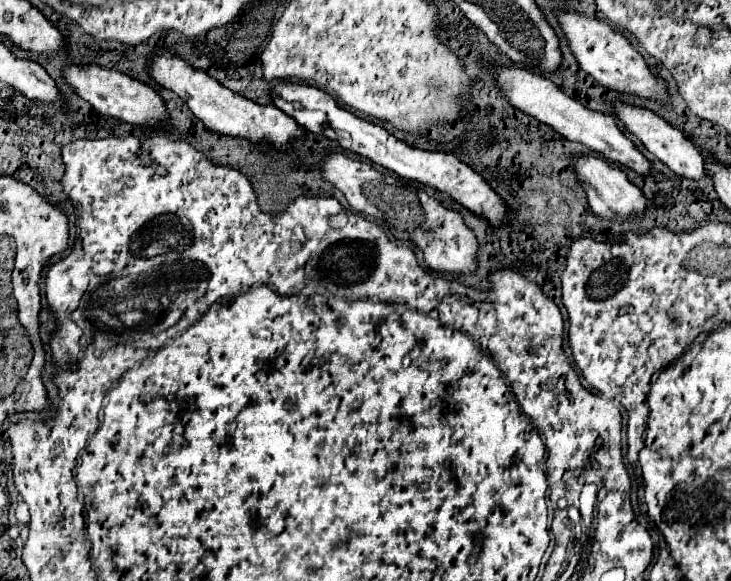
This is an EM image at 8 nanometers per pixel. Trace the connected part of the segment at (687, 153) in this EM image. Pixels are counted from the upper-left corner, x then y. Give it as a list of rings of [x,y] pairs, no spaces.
[[[615,103],[615,117],[625,125],[625,129],[629,133],[633,133],[645,147],[647,151],[651,151],[661,163],[665,163],[673,173],[681,175],[681,177],[687,177],[687,179],[701,179],[705,177],[705,161],[703,161],[703,155],[699,153],[699,149],[683,137],[683,133],[669,125],[665,119],[657,117],[653,111],[645,109],[645,107],[635,107],[635,105],[629,105],[629,103]]]

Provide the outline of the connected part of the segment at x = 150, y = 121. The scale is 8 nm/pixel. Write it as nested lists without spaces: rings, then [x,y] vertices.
[[[69,63],[63,67],[63,79],[81,99],[91,103],[93,109],[97,109],[99,113],[117,117],[125,123],[139,123],[139,125],[155,127],[163,121],[167,121],[167,117],[169,117],[165,111],[163,99],[159,97],[159,93],[153,87],[149,87],[149,85],[145,85],[145,83],[141,83],[121,71],[105,69],[95,63],[89,63],[89,65]]]

